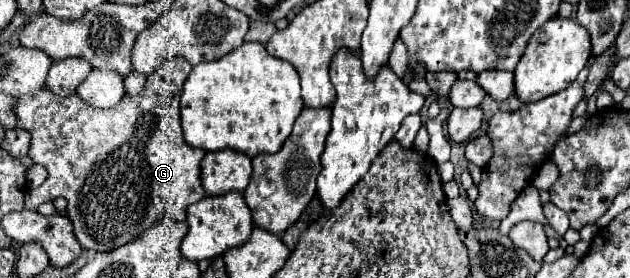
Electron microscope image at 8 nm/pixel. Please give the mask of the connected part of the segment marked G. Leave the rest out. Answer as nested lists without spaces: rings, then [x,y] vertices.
[[[172,58],[160,70],[148,76],[146,88],[140,94],[126,94],[116,106],[108,110],[92,108],[76,94],[60,98],[48,88],[40,90],[36,96],[18,100],[18,120],[22,128],[26,128],[32,136],[28,156],[34,164],[44,166],[48,172],[48,178],[40,188],[28,190],[24,208],[36,210],[42,202],[64,196],[68,200],[66,214],[74,226],[78,242],[86,250],[96,252],[110,252],[114,248],[120,248],[122,244],[132,242],[162,216],[168,215],[179,222],[185,221],[186,208],[206,196],[200,180],[200,160],[206,152],[186,146],[178,114],[182,82],[186,82],[190,70],[192,66],[184,58]]]

